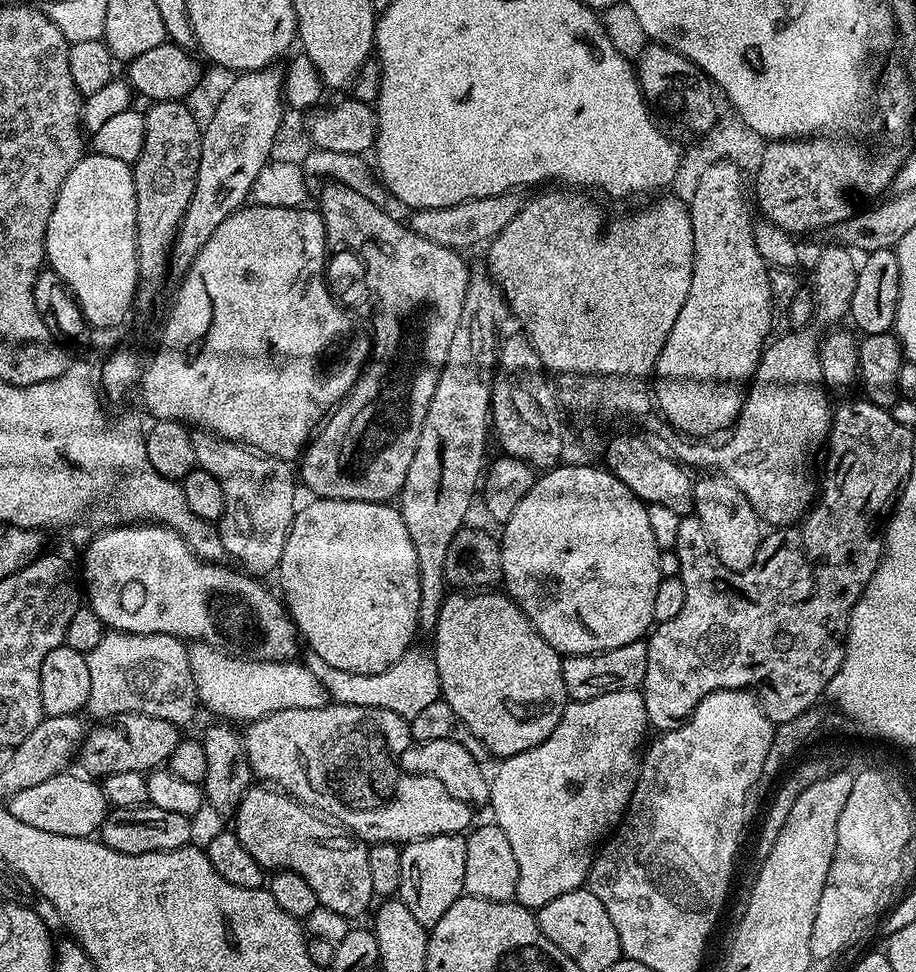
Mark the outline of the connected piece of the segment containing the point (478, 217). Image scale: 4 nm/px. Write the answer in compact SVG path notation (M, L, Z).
M519 191L503 192L497 196L486 198L474 198L454 206L445 208L421 208L411 213L410 226L422 238L430 238L430 242L438 242L438 246L465 250L472 248L475 244L487 245L498 233L522 210L526 203L525 197L520 197Z

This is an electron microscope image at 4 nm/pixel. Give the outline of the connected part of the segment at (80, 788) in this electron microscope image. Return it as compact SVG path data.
M61 774L46 778L46 782L38 782L38 786L18 790L18 794L14 794L7 801L6 807L10 814L14 814L14 818L27 822L38 830L50 830L50 834L92 836L99 833L100 824L110 811L108 800L95 779L72 775Z

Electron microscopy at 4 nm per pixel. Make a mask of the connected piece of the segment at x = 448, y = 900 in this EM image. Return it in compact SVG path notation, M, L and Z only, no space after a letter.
M463 835L427 836L412 840L400 849L402 854L402 882L399 899L410 909L410 914L429 930L454 906L459 896L465 895L466 839Z

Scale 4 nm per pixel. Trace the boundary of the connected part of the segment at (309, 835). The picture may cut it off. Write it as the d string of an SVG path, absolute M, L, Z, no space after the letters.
M275 786L260 787L264 788L247 788L234 813L236 837L246 850L250 850L250 858L265 870L302 874L310 890L314 890L319 907L349 918L360 916L364 911L367 913L374 904L368 844L287 792Z

